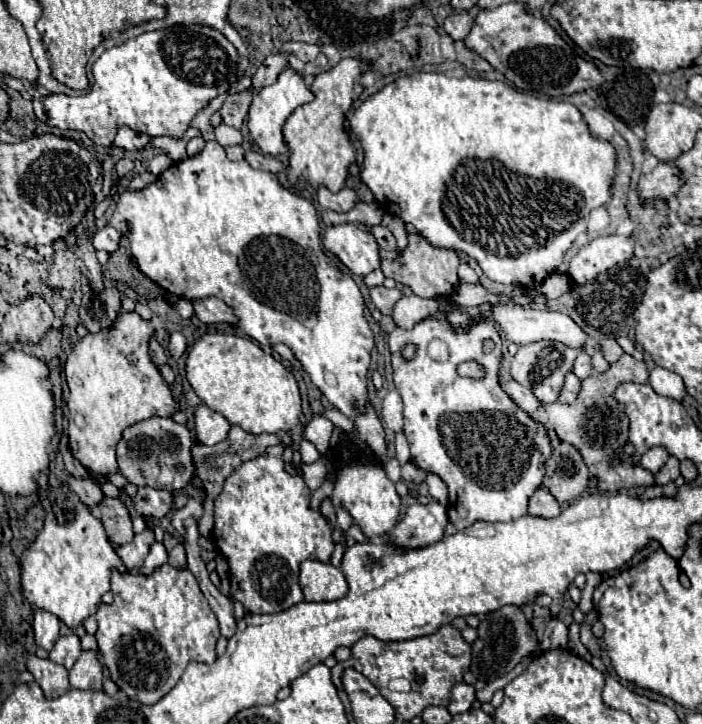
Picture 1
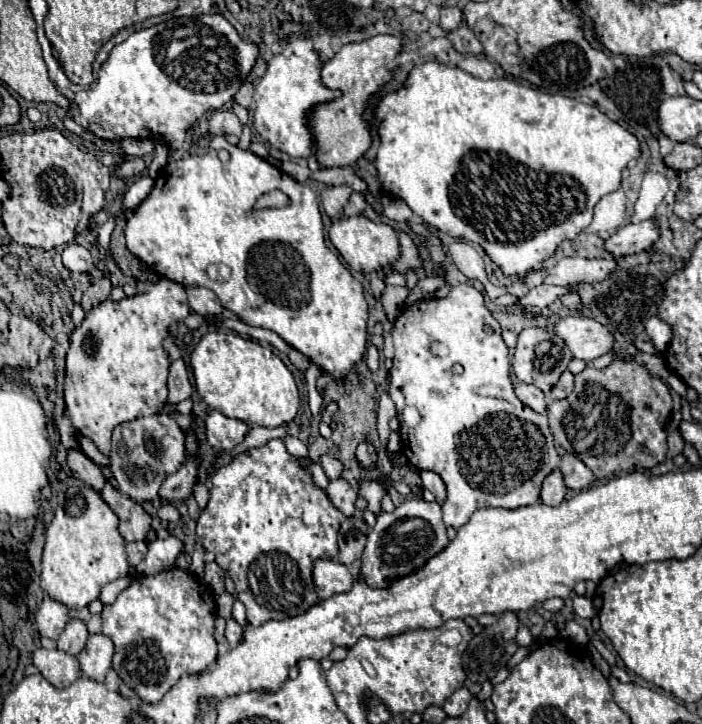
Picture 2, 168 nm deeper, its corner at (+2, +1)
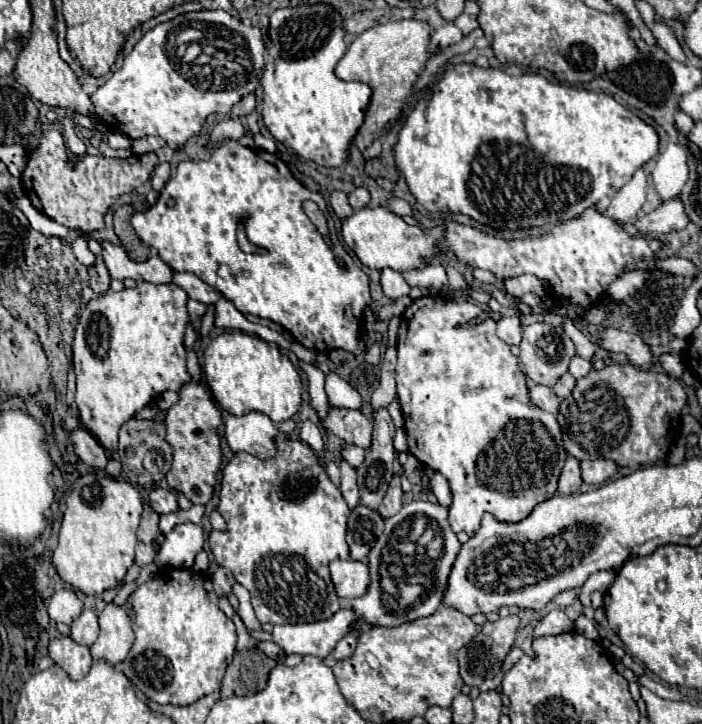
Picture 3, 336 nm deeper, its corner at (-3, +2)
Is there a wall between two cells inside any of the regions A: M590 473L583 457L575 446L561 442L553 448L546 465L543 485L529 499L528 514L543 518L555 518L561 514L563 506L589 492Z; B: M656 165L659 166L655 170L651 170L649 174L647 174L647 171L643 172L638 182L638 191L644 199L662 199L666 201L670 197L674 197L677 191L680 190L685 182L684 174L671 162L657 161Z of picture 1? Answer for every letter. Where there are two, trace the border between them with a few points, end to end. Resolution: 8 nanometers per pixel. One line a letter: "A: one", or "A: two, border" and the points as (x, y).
A: two, border (542, 487), (544, 486), (563, 505)
B: one

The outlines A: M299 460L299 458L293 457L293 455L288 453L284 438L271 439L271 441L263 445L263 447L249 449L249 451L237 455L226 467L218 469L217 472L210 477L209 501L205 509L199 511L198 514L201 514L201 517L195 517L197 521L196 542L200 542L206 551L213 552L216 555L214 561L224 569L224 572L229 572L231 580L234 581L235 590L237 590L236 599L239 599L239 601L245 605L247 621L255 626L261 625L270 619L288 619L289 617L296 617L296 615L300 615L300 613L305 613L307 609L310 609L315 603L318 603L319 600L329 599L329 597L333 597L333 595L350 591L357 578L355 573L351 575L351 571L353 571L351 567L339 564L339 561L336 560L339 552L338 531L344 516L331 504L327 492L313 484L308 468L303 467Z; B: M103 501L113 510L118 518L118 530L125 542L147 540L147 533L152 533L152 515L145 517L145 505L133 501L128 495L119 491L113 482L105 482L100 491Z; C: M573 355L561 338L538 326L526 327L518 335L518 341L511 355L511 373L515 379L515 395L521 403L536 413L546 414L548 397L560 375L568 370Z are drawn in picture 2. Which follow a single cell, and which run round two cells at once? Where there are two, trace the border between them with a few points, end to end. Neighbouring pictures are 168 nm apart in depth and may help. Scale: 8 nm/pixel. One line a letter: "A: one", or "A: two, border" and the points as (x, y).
A: two, border (335, 560), (332, 558), (318, 558), (313, 563), (311, 579), (315, 595), (319, 599)
B: one
C: two, border (515, 381), (534, 384), (547, 397)

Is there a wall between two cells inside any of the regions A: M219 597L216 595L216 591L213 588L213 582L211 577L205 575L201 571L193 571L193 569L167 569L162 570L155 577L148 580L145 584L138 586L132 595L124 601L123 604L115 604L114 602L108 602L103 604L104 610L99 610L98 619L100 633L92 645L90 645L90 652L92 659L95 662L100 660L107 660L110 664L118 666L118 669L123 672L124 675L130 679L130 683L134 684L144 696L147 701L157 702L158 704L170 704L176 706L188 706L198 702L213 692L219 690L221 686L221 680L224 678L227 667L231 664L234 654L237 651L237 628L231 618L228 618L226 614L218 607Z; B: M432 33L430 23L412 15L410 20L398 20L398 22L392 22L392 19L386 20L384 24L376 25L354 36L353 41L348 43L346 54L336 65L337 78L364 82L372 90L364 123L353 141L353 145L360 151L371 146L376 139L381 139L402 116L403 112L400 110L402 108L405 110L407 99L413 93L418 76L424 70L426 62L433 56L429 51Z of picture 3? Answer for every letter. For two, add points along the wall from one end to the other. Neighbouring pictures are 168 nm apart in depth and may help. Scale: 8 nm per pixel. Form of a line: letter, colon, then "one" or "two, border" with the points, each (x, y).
A: two, border (127, 600), (134, 612), (132, 623), (134, 638), (129, 651), (117, 665)
B: one

